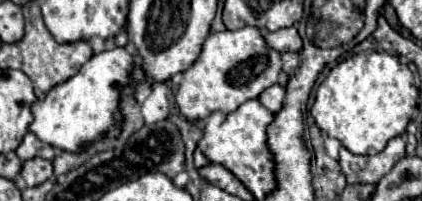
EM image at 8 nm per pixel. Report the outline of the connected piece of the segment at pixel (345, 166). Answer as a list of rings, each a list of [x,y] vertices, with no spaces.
[[[395,137],[387,147],[377,155],[353,155],[345,147],[339,149],[339,165],[347,183],[377,183],[385,177],[393,165],[405,157],[405,143],[401,137]]]

